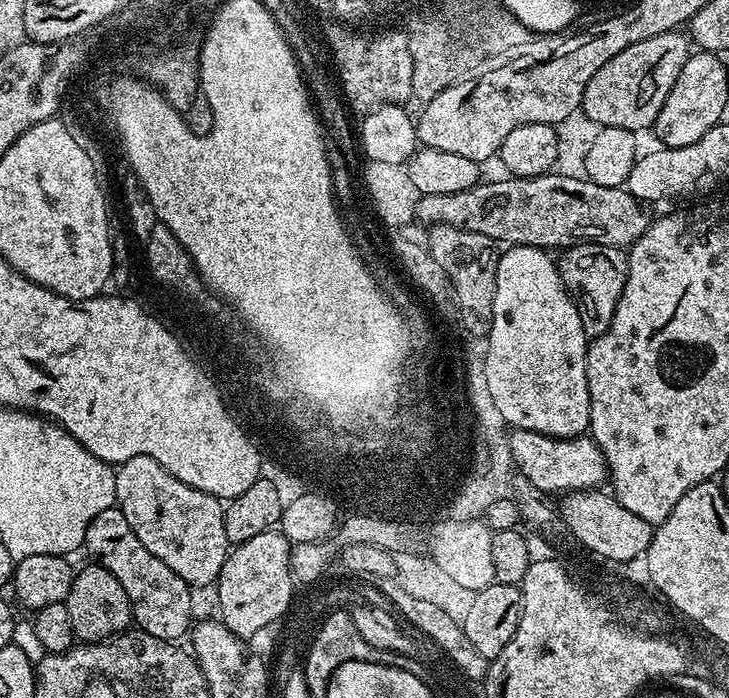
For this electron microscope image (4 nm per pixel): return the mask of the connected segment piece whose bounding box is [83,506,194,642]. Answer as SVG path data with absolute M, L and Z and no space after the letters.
M113 506L110 510L102 510L94 522L86 530L83 547L95 563L102 565L118 582L122 582L122 590L126 590L126 598L130 598L132 618L135 627L154 638L162 638L173 642L179 641L179 636L187 637L193 627L192 595L193 589L162 558L154 558L142 542L138 542L138 534L130 530L130 522L126 522L126 514Z

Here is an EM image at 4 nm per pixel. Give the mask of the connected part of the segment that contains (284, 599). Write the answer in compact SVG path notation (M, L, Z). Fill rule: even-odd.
M279 530L258 534L250 542L237 544L229 551L214 591L220 603L219 619L235 636L249 638L267 624L279 621L288 611L294 599L291 553L292 544Z

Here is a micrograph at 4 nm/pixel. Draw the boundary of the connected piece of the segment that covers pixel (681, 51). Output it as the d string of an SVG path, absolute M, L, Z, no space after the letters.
M673 30L663 32L654 38L646 38L642 42L634 42L634 46L626 46L622 54L614 54L590 82L586 82L582 113L586 118L593 119L601 128L621 127L622 130L642 133L643 128L651 129L656 123L658 114L674 86L678 82L678 74L682 74L682 66L688 61L690 55L690 40L683 31Z

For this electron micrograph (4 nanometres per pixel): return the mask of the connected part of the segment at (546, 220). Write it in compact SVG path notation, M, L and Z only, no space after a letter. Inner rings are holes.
M545 174L543 176L512 176L508 180L492 180L481 182L474 185L470 190L458 190L458 194L434 194L425 197L426 214L430 217L429 221L432 224L449 224L450 226L458 226L462 230L474 230L478 234L486 234L486 238L490 238L494 242L499 242L504 246L530 246L531 248L543 248L545 250L563 250L573 248L575 244L601 244L602 246L614 246L615 248L623 248L625 250L631 248L633 242L638 238L642 238L642 234L647 230L650 223L650 215L641 201L628 193L627 187L611 188L610 186L600 186L597 182L582 178L568 178L557 174Z

